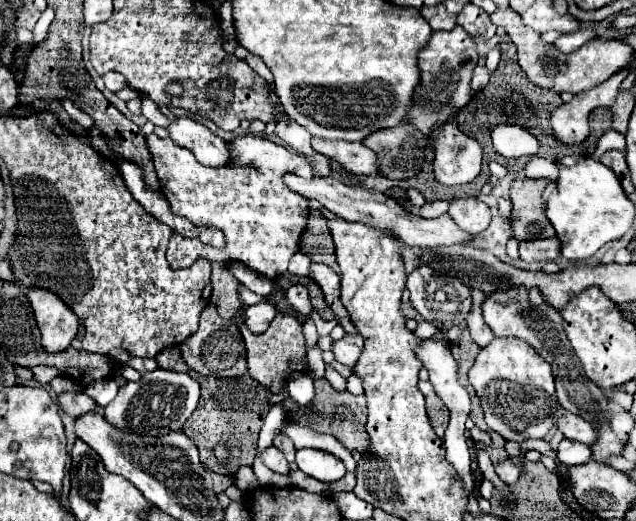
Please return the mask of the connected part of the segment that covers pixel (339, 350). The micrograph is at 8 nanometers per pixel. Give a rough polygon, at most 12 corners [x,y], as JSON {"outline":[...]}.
{"outline":[[347,334],[333,344],[337,362],[353,368],[363,352],[363,338]]}

